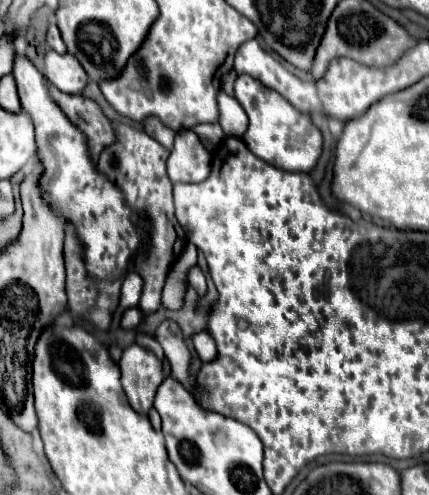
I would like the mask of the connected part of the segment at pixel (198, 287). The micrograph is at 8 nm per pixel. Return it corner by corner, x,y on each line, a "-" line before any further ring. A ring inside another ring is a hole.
198,264
188,270
188,286
192,286
200,296
206,292
206,278
204,278
204,272
200,270

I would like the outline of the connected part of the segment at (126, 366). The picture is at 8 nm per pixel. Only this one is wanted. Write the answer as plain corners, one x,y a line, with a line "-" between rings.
132,344
120,358
122,386
136,412
148,412
154,404
156,388
164,380
162,360
148,348

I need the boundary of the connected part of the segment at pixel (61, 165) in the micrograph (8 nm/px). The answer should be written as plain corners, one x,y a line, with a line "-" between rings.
16,54
12,74
18,84
22,108
32,116
38,156
46,168
40,188
46,192
50,204
60,210
64,218
74,222
76,234
84,244
84,262
88,274
94,278
118,278
122,272
126,272
126,266
138,248
138,232
132,224
132,216
124,204
122,192
96,172
96,166
88,160
90,156
84,134
54,104
46,90
44,76
34,66
34,62
24,54

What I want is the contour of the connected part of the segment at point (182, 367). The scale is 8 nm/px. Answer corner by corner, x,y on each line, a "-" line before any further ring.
164,320
162,326
158,326
158,330
154,332
154,336
158,338
158,342
164,348
166,358
170,360
172,366
172,376
182,382
184,386
188,384
190,390
194,390
196,386
196,378
188,376
188,368
190,368
190,352
186,348
186,342
182,338
182,330
178,328
178,324
174,320

